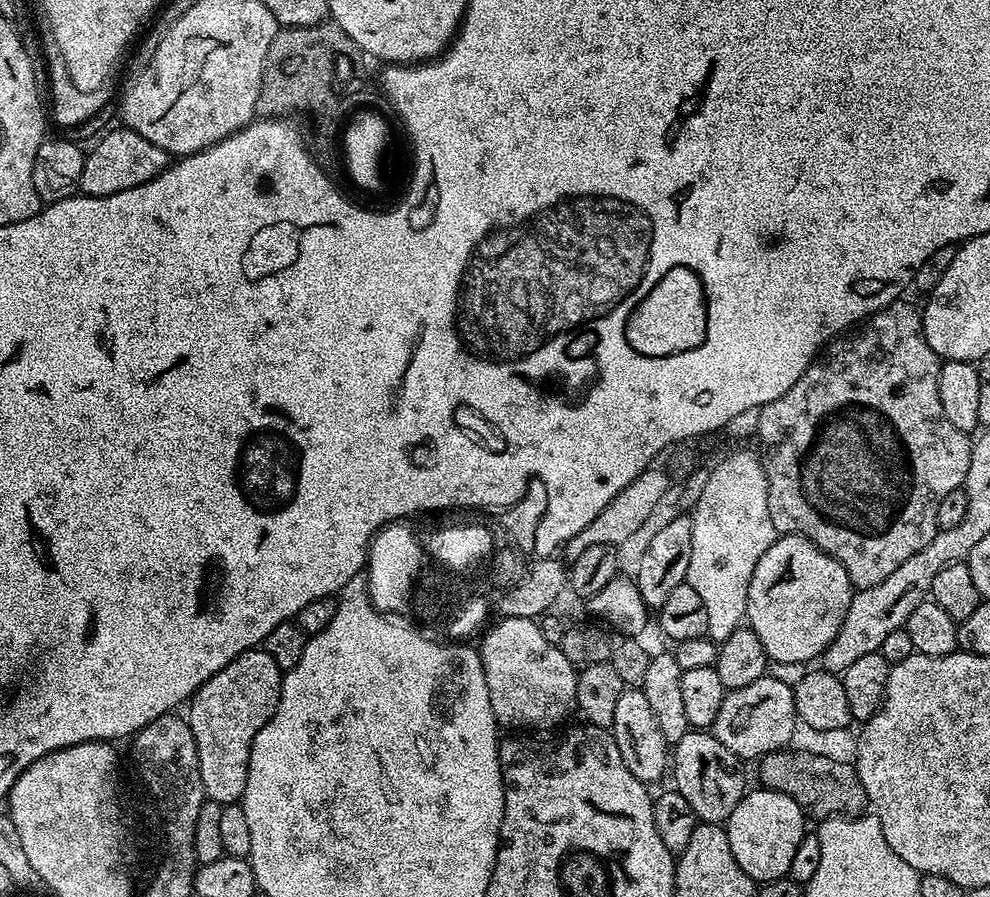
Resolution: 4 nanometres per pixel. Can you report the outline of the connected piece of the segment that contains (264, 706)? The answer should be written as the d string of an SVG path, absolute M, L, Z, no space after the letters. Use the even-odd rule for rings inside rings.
M257 646L250 652L241 652L234 662L222 666L214 678L210 678L192 696L187 705L186 719L190 730L194 734L194 742L198 746L198 770L202 774L204 795L209 800L219 804L235 804L243 801L246 790L246 774L250 766L250 746L254 734L270 722L274 710L280 701L280 682L282 670L274 658L265 652L263 647Z

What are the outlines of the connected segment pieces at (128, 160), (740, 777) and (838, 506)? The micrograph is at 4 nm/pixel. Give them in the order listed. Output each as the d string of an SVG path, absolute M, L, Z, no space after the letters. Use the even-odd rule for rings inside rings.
M117 126L113 132L106 133L92 149L87 149L79 191L85 196L118 194L122 190L130 190L134 186L150 182L166 171L169 163L170 153L162 150L162 146L142 138L142 134L134 130Z
M689 730L674 746L670 756L670 776L676 779L675 791L690 802L697 821L723 825L744 796L744 772L740 757L726 750L708 730Z
M904 303L888 304L880 312L869 316L855 330L835 337L823 349L822 359L813 360L802 378L798 378L798 382L794 382L794 386L790 386L790 390L786 390L782 398L774 398L774 402L764 405L755 417L756 432L760 435L761 446L764 447L762 463L768 479L770 519L774 522L777 533L805 536L807 540L817 544L823 552L840 561L856 590L886 582L886 578L890 578L890 574L894 574L894 570L898 570L898 566L902 566L906 558L918 554L918 550L922 550L935 538L938 531L938 502L942 502L942 498L946 498L950 490L961 487L966 478L966 470L970 470L973 441L969 433L958 430L958 426L950 423L950 418L946 418L946 410L942 410L942 398L938 398L941 358L937 352L930 350L930 342L926 342L921 309ZM858 464L866 466L868 470L858 472Z

